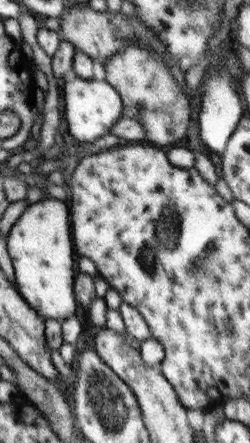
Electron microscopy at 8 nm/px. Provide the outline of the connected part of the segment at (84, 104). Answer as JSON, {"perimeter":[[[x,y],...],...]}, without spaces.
{"perimeter":[[[77,76],[69,82],[61,81],[60,90],[64,99],[64,114],[68,121],[68,135],[75,141],[94,142],[110,135],[114,124],[123,117],[122,100],[118,91],[105,80]]]}

